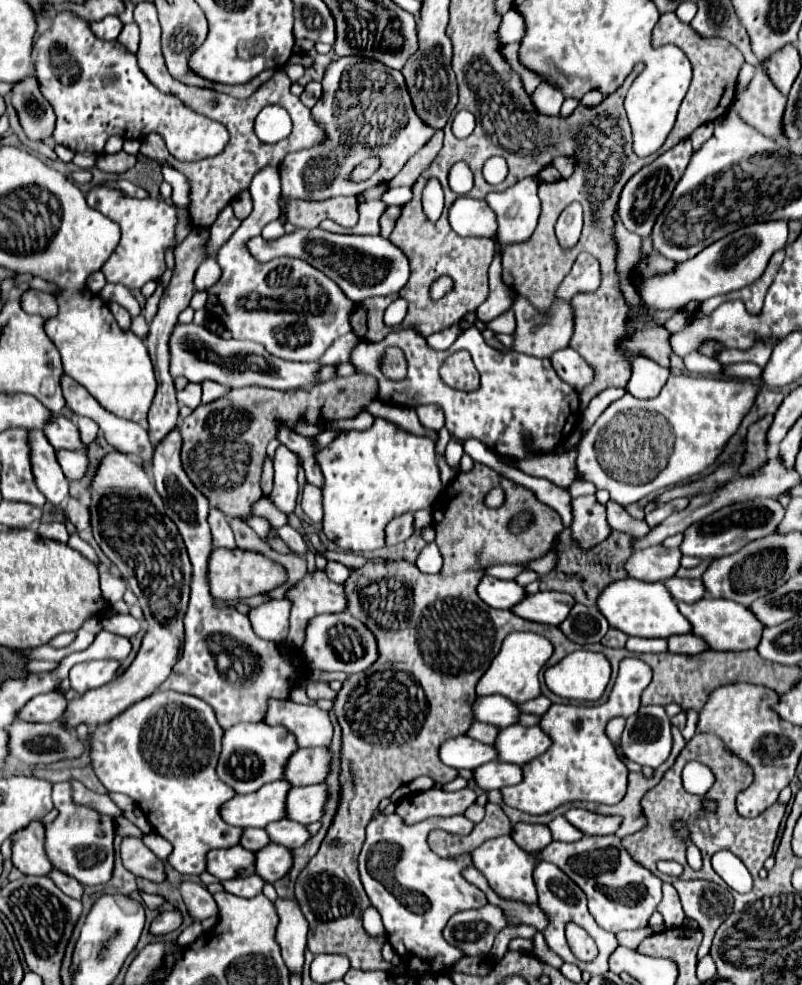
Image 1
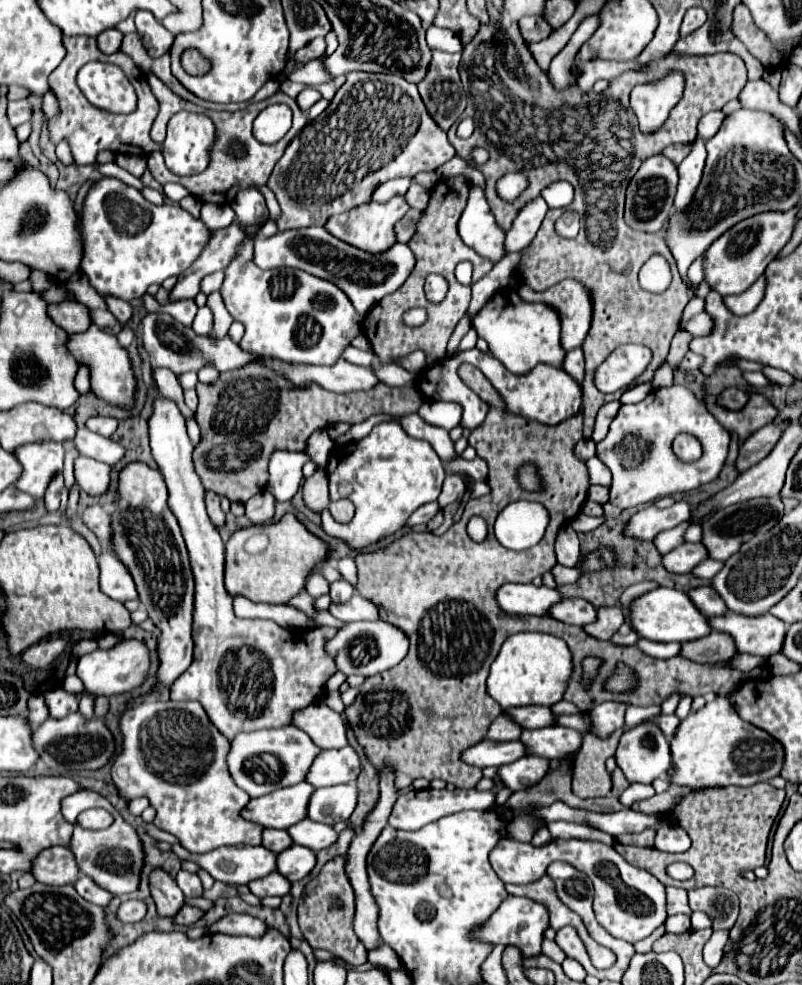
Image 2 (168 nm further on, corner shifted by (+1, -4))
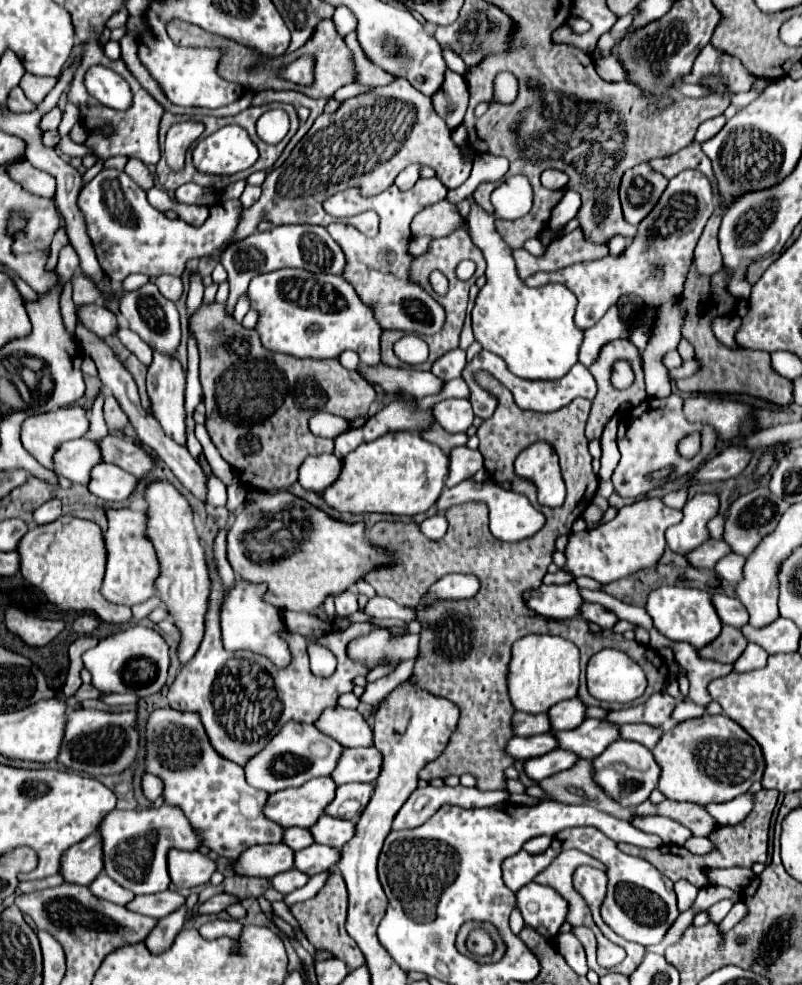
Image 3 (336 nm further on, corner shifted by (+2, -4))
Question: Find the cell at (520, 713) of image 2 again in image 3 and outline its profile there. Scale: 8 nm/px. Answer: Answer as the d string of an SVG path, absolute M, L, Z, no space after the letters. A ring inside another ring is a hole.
M580 698L564 700L550 708L548 712L554 730L574 730L586 720L586 704Z

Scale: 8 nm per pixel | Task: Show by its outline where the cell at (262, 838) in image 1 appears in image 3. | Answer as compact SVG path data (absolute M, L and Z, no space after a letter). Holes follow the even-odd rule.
M288 828L284 832L284 840L292 850L302 850L314 844L314 836L310 836L308 828Z

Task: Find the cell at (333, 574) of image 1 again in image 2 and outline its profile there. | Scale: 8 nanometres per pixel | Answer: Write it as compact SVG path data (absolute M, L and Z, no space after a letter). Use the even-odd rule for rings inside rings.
M337 580L331 584L331 600L333 602L347 602L353 594L353 586L347 580Z

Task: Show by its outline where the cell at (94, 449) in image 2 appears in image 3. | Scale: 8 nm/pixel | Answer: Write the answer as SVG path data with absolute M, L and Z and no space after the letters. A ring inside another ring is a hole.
M106 436L100 440L100 446L106 462L118 464L134 476L150 476L156 470L156 462L128 438Z

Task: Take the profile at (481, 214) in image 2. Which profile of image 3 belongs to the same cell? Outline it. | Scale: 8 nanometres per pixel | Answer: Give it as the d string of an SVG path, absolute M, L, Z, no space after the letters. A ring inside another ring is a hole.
M470 196L472 210L466 218L470 226L472 242L482 250L488 268L486 284L476 296L472 310L472 328L476 340L484 350L498 354L508 370L518 378L528 380L558 380L570 366L578 362L578 346L582 344L584 332L574 324L576 298L562 284L546 284L528 288L516 274L512 248L504 244L494 228L494 216L486 214Z

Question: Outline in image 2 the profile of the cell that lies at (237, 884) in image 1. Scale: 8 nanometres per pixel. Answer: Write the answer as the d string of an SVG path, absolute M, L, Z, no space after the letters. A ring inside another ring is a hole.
M271 872L267 878L259 878L255 882L247 884L249 890L257 896L257 898L265 898L265 896L285 896L291 888L289 880L283 878L279 872Z

